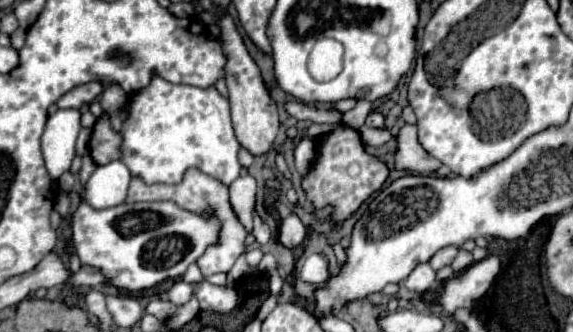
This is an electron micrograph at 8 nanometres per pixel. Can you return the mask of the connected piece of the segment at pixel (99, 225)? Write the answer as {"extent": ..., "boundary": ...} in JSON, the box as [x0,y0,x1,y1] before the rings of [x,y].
{"extent":[65,198,219,290],"boundary":[[[85,198],[71,216],[71,240],[65,246],[65,252],[71,256],[79,256],[81,266],[93,266],[105,274],[105,286],[119,288],[119,290],[145,290],[153,288],[155,284],[179,278],[189,264],[193,264],[209,244],[217,244],[219,222],[215,218],[205,218],[195,212],[181,210],[173,202],[133,202],[133,204],[119,204],[107,210],[93,210]]]}

